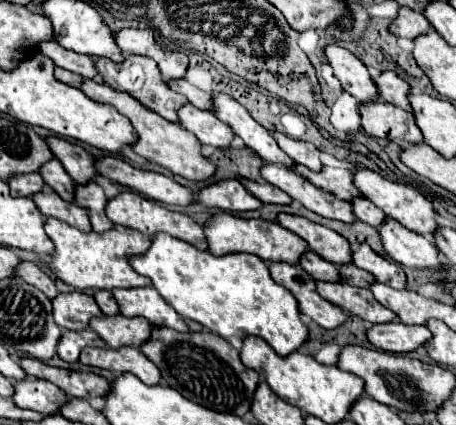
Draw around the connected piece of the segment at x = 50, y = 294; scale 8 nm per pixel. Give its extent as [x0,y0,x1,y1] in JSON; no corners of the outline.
[17,262,59,300]

